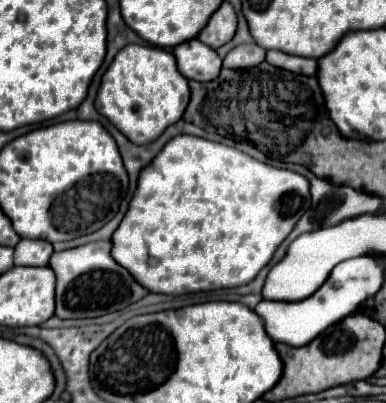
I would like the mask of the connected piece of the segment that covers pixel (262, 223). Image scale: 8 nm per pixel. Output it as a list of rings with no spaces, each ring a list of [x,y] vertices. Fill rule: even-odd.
[[[178,135],[138,175],[138,185],[128,205],[128,215],[112,235],[112,257],[150,293],[184,295],[240,287],[250,283],[268,265],[278,245],[308,209],[308,179],[288,169],[276,169],[232,147]],[[264,235],[268,253],[264,253]]]

